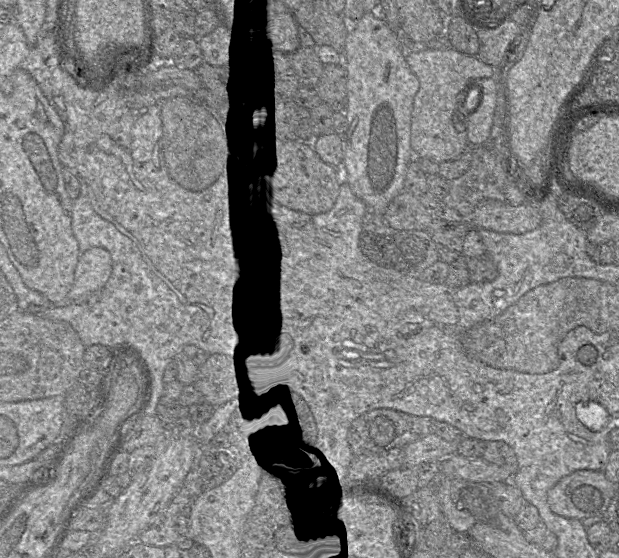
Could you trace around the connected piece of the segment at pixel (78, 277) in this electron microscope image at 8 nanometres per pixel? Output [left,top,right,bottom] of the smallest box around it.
[68,247,112,302]

